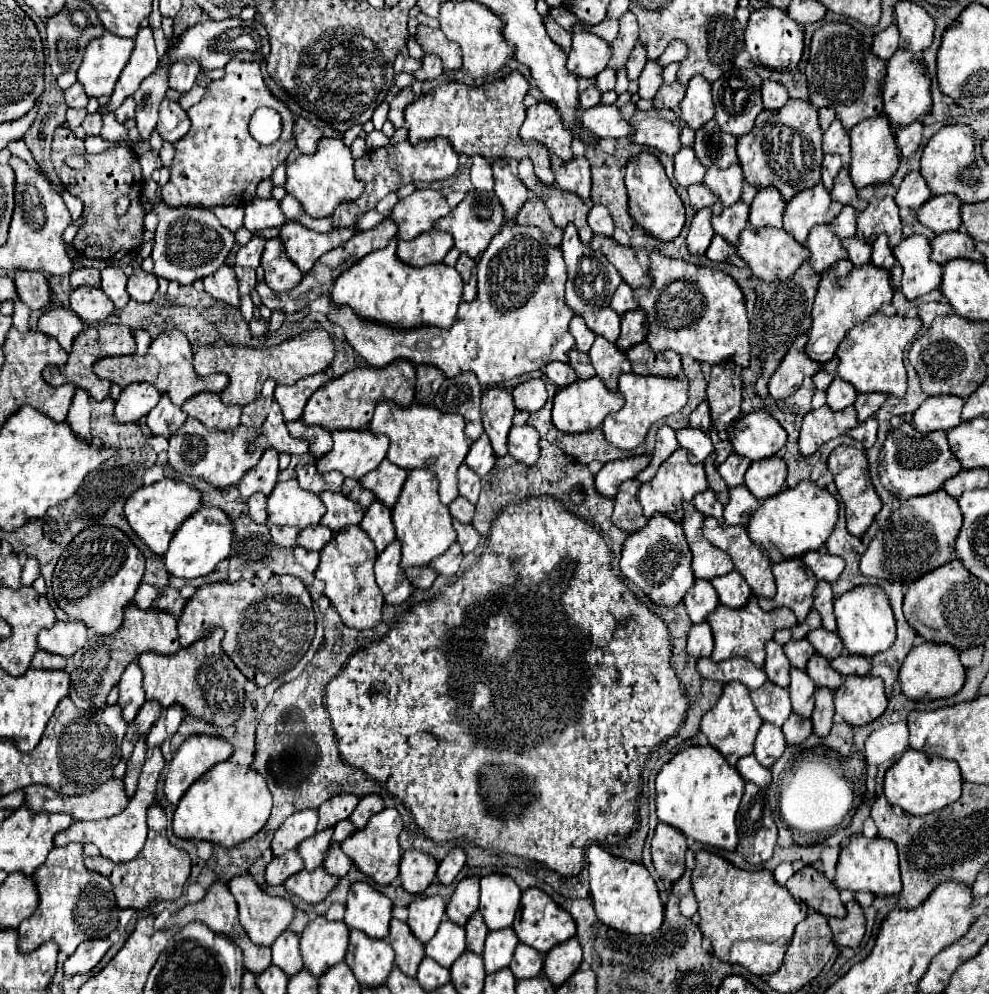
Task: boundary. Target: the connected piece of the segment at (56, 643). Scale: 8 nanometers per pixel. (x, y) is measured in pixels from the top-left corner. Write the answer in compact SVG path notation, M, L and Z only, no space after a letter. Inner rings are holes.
M56 621L50 629L40 631L38 645L48 653L72 657L86 643L86 627L80 621Z

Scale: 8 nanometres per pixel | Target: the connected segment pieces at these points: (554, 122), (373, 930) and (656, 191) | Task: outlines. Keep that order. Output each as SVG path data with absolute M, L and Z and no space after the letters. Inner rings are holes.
M538 101L528 107L526 119L520 127L522 139L542 141L550 153L556 153L560 159L572 159L572 133L564 131L556 107L548 101Z
M356 881L350 885L344 917L348 929L360 929L374 939L384 939L392 919L390 911L392 901L384 893L376 891L368 881Z
M638 153L626 163L624 175L630 201L630 215L634 217L634 221L644 227L648 235L654 235L662 241L672 241L684 227L684 203L672 187L670 179L666 177L664 165L652 153Z

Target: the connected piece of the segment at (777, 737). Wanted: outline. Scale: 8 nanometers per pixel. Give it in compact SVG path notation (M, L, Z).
M762 723L758 737L756 737L756 745L754 745L754 755L756 759L764 765L770 767L786 749L784 743L784 733L780 727L772 727L770 723Z

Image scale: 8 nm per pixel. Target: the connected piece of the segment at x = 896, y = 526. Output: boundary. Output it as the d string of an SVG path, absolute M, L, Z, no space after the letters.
M944 489L922 497L912 497L890 515L880 533L870 541L868 549L860 559L860 571L862 575L872 575L908 585L930 573L932 569L958 559L954 543L960 527L962 513L958 501L950 497Z

